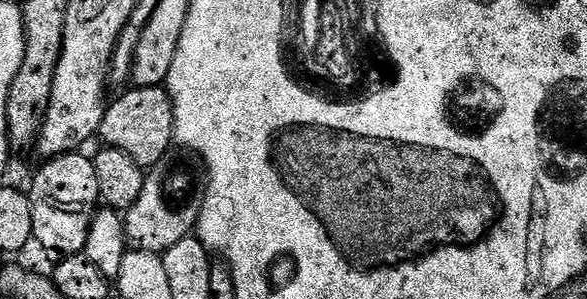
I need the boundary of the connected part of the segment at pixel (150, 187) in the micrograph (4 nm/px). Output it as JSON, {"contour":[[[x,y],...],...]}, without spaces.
{"contour":[[[186,149],[167,151],[165,157],[146,172],[141,197],[137,197],[135,204],[123,215],[128,244],[134,250],[158,256],[173,249],[177,241],[188,238],[198,228],[205,192],[207,181],[203,158]]]}

